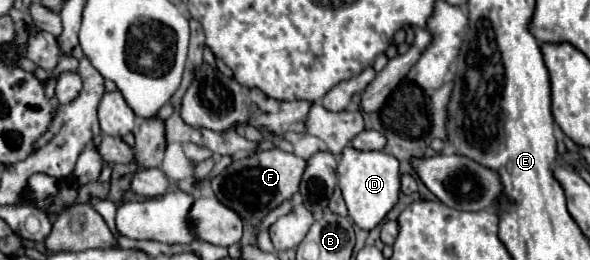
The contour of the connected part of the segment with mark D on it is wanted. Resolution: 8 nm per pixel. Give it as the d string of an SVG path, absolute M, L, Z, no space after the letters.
M346 146L338 162L338 186L348 208L348 216L362 230L372 230L396 206L400 194L398 160L386 152L362 152Z

